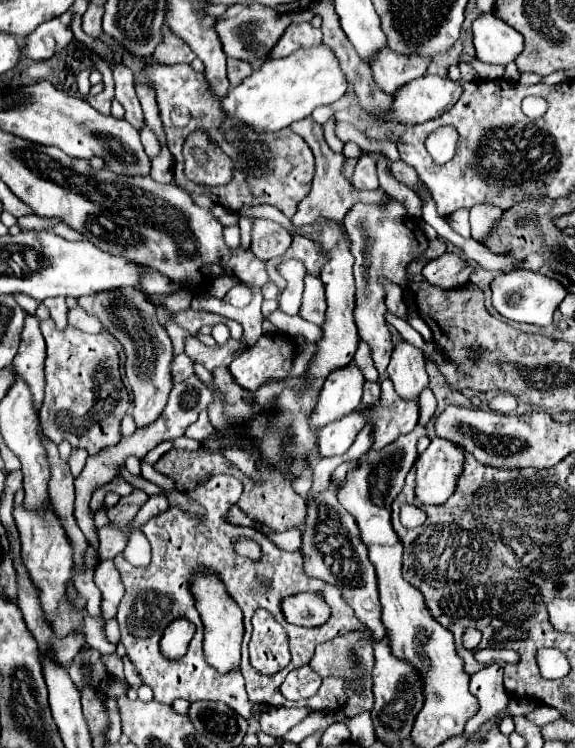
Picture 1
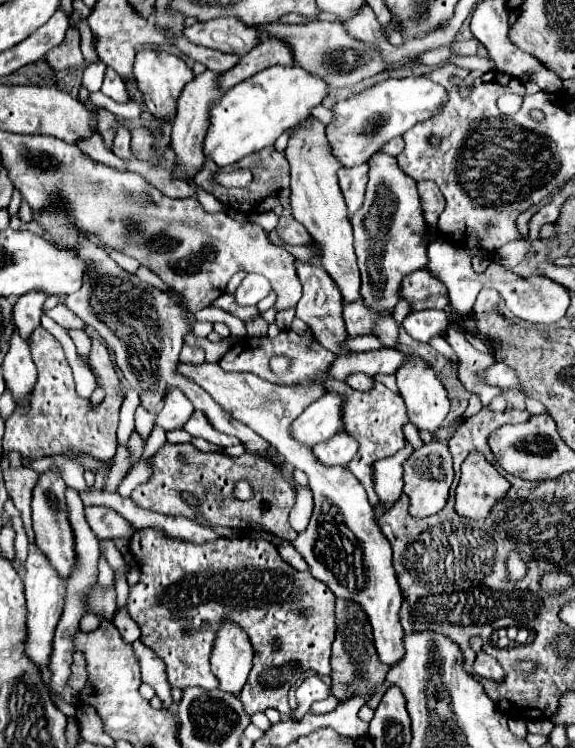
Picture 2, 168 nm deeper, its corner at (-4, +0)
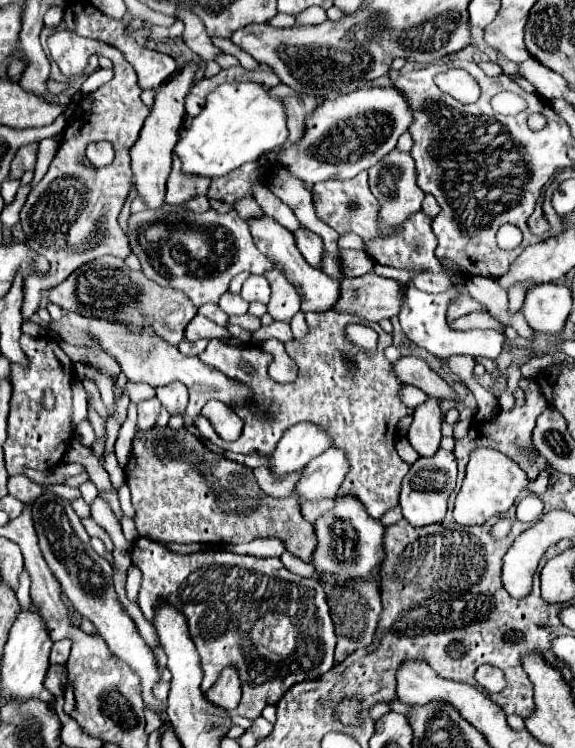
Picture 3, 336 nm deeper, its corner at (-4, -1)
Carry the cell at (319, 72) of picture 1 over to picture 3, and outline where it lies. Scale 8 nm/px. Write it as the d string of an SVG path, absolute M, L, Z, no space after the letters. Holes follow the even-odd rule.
M241 82L241 84L221 84L207 96L207 104L199 116L195 116L187 130L179 136L179 142L173 148L173 154L181 160L181 170L187 176L205 176L217 178L225 176L231 170L239 168L241 164L255 162L263 154L271 152L273 148L283 144L285 132L285 110L279 98L271 98L261 84L255 82Z

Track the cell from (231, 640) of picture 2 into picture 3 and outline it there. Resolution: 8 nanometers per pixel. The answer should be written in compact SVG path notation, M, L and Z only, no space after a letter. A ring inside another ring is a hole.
M223 670L219 682L215 682L215 686L211 686L205 692L205 698L213 706L231 714L239 706L239 700L241 700L241 682L235 670Z

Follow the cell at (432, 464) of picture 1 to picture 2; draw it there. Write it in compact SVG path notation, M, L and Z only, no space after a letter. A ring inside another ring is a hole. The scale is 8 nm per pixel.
M431 441L427 445L423 445L421 449L417 449L405 463L403 463L403 493L409 495L409 513L413 517L431 517L435 515L439 509L443 509L443 505L447 503L449 497L449 487L453 481L453 457L449 453L449 447L441 441Z

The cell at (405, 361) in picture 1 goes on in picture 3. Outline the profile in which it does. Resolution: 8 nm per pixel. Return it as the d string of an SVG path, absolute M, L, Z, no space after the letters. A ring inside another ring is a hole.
M429 398L425 404L415 408L413 424L409 426L407 440L421 458L433 456L441 442L441 410L439 400Z

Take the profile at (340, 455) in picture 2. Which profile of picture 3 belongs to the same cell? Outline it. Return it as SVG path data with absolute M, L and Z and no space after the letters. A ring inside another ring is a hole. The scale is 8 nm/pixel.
M329 448L307 464L301 478L295 484L295 490L307 502L315 502L321 498L333 500L345 474L347 474L345 454L341 450Z

